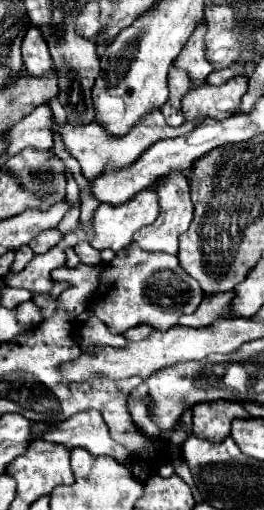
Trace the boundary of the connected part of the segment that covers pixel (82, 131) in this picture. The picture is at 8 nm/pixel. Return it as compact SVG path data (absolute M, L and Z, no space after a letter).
M156 109L150 115L142 117L126 135L120 135L120 137L114 137L112 133L108 133L108 129L104 129L104 125L100 125L100 123L90 123L90 125L64 123L62 127L54 125L52 129L60 129L62 131L62 139L64 139L66 149L72 153L74 159L78 159L84 177L88 177L92 181L94 177L100 177L100 173L104 173L106 165L112 165L112 169L124 169L124 167L132 165L152 143L156 143L160 139L180 137L184 133L190 133L200 123L202 121L186 121L180 127L170 127L170 125L166 125L164 115L160 113L160 109Z

